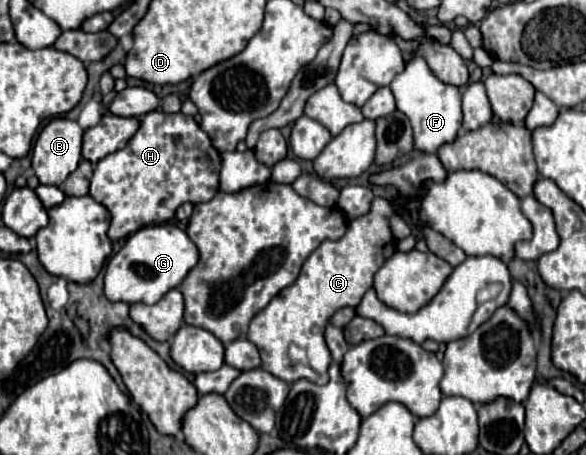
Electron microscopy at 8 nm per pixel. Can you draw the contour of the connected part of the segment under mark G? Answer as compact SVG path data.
M172 223L142 227L132 233L124 247L108 261L104 275L104 293L110 301L154 305L170 289L178 287L188 271L198 263L198 249L190 237Z

